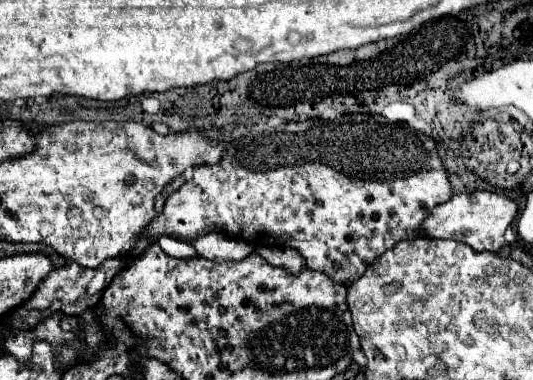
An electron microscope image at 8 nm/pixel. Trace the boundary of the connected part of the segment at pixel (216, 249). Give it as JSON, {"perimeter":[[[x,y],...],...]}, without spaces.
{"perimeter":[[[217,232],[207,233],[203,235],[203,239],[191,241],[189,244],[197,249],[201,257],[217,261],[241,261],[254,252],[254,245]]]}

